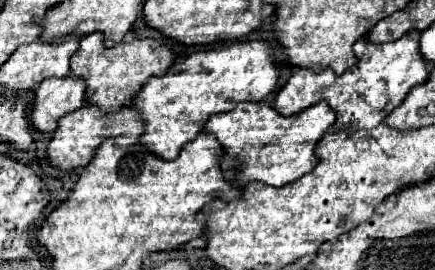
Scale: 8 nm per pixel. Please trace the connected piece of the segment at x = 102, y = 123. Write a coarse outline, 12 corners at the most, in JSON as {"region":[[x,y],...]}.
{"region":[[78,108],[58,120],[48,162],[86,166],[106,138],[144,132],[134,108]]}

